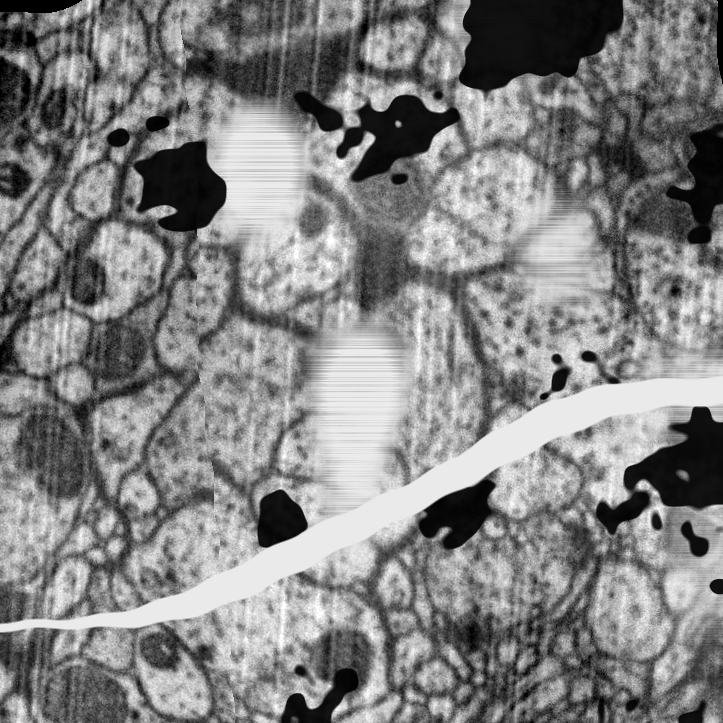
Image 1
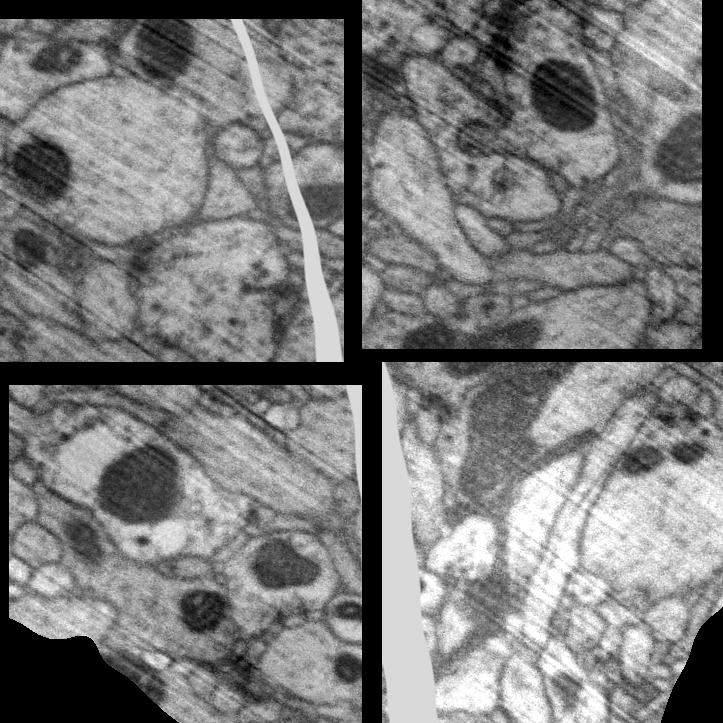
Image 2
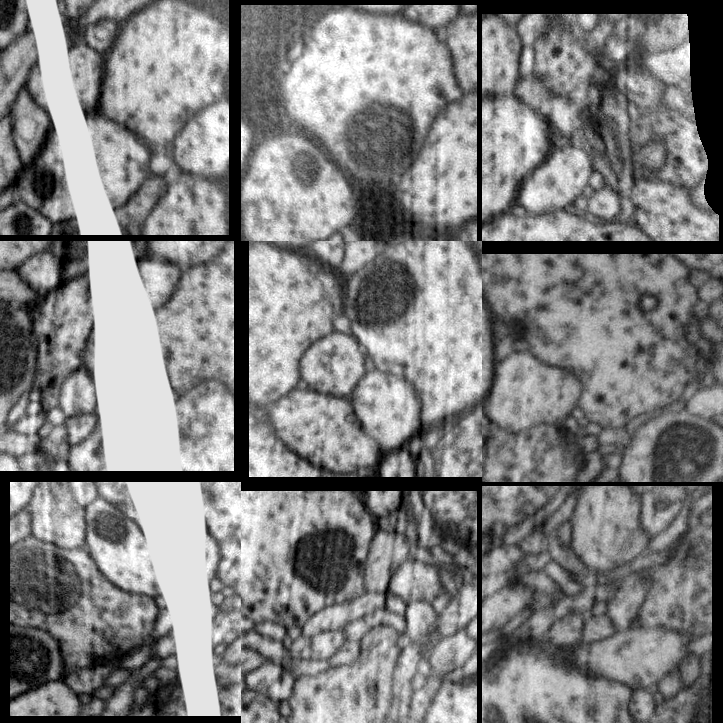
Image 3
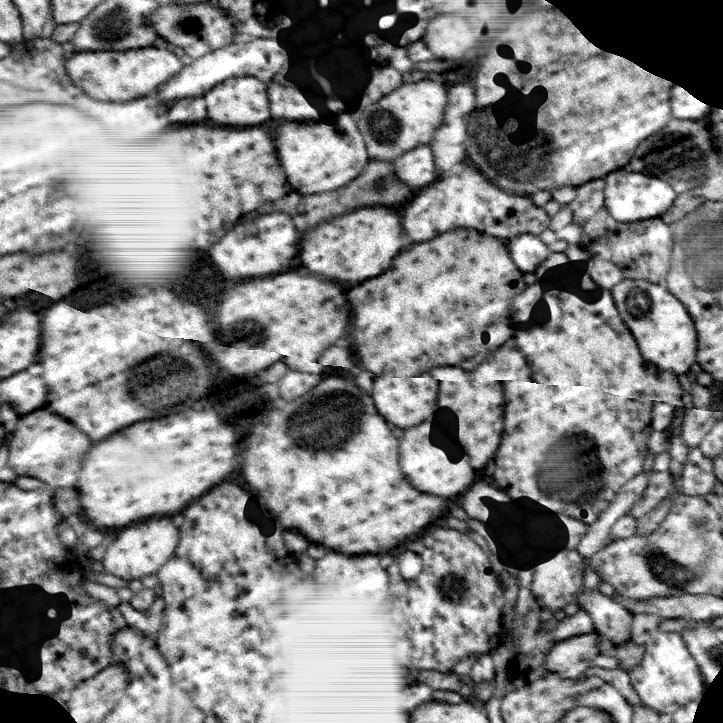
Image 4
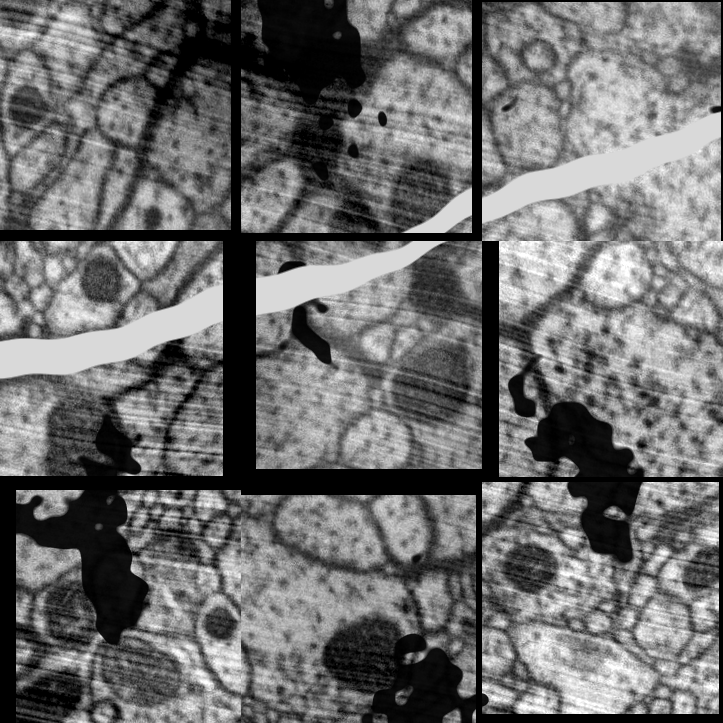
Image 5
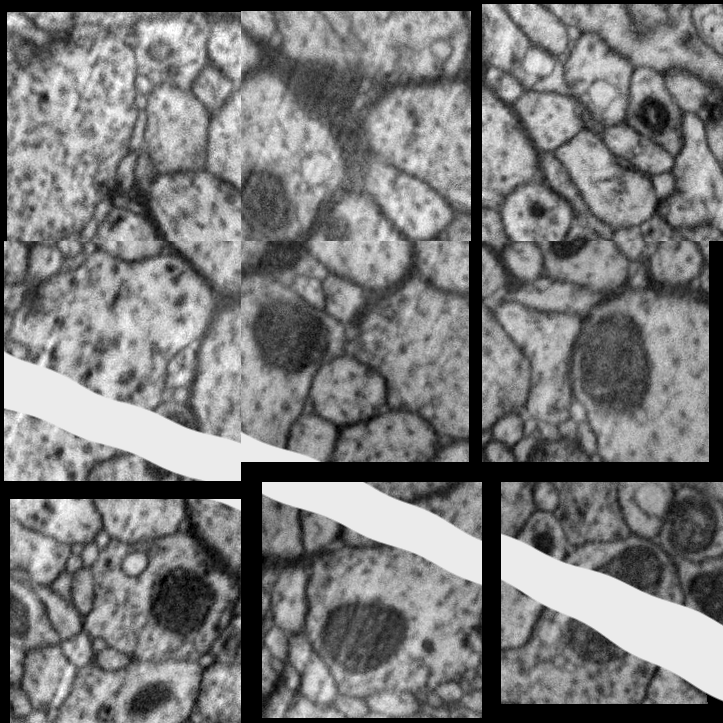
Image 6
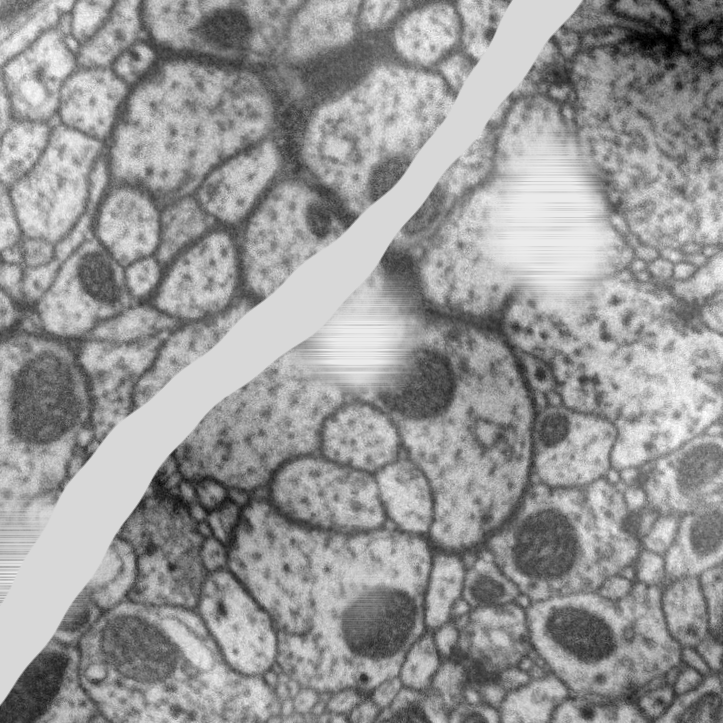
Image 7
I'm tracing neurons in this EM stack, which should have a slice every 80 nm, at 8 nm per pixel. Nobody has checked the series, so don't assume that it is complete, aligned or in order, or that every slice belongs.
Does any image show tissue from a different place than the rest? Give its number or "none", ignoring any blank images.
2

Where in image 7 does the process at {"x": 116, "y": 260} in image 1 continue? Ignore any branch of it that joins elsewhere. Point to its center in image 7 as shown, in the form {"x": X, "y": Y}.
{"x": 130, "y": 225}

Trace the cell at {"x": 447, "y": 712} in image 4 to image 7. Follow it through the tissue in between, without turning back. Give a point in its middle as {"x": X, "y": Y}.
{"x": 685, "y": 606}

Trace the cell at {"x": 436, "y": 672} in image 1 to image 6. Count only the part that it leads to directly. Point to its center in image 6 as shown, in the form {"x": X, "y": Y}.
{"x": 230, "y": 692}

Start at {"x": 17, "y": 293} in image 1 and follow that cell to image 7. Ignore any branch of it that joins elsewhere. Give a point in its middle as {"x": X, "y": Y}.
{"x": 48, "y": 203}

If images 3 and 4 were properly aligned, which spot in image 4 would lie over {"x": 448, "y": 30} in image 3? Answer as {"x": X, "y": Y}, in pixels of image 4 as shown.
{"x": 31, "y": 407}

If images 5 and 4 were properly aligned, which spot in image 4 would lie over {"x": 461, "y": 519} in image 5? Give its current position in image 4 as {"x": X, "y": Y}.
{"x": 410, "y": 508}

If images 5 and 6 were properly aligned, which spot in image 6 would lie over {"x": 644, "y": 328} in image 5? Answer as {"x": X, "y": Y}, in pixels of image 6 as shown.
{"x": 101, "y": 273}

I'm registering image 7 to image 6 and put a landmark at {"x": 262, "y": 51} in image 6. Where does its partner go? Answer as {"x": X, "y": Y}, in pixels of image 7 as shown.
{"x": 381, "y": 30}

